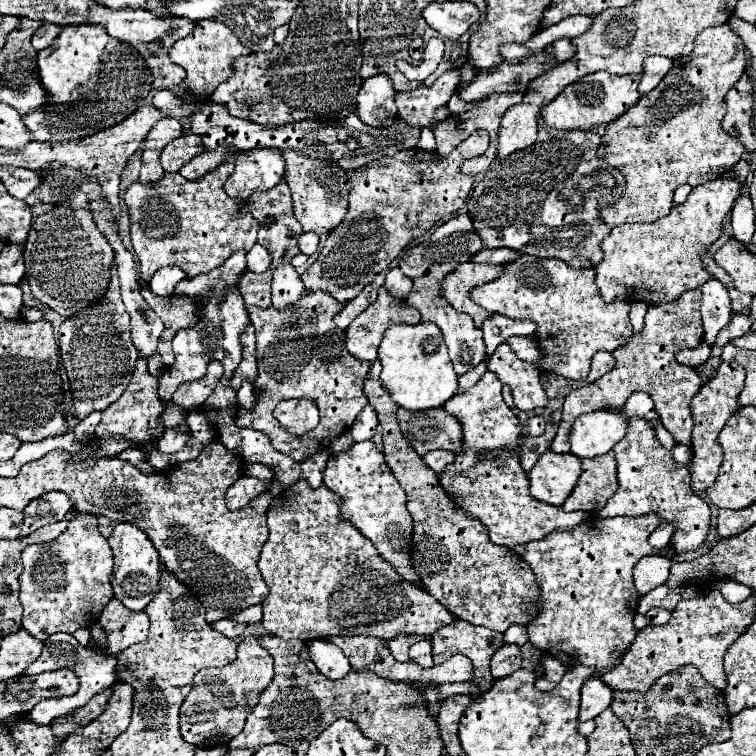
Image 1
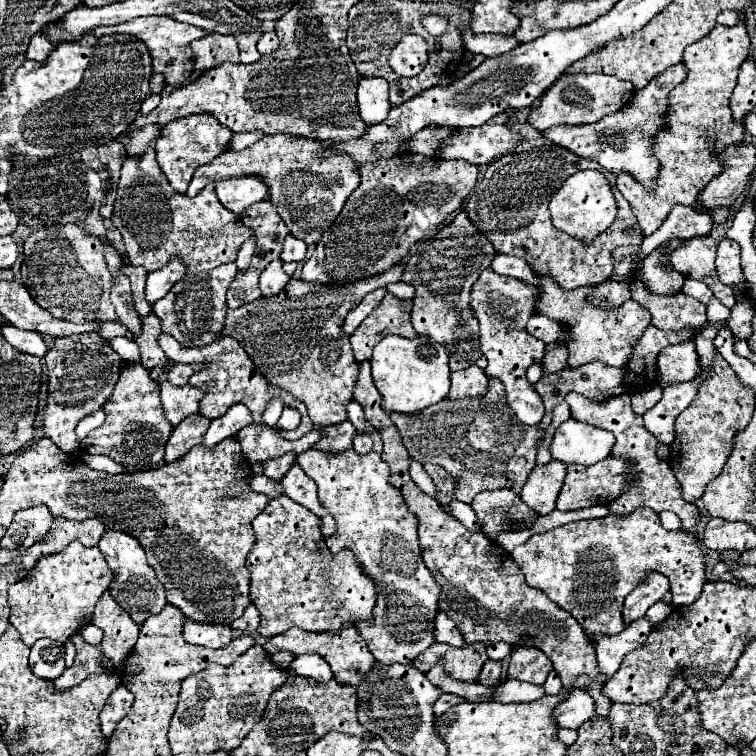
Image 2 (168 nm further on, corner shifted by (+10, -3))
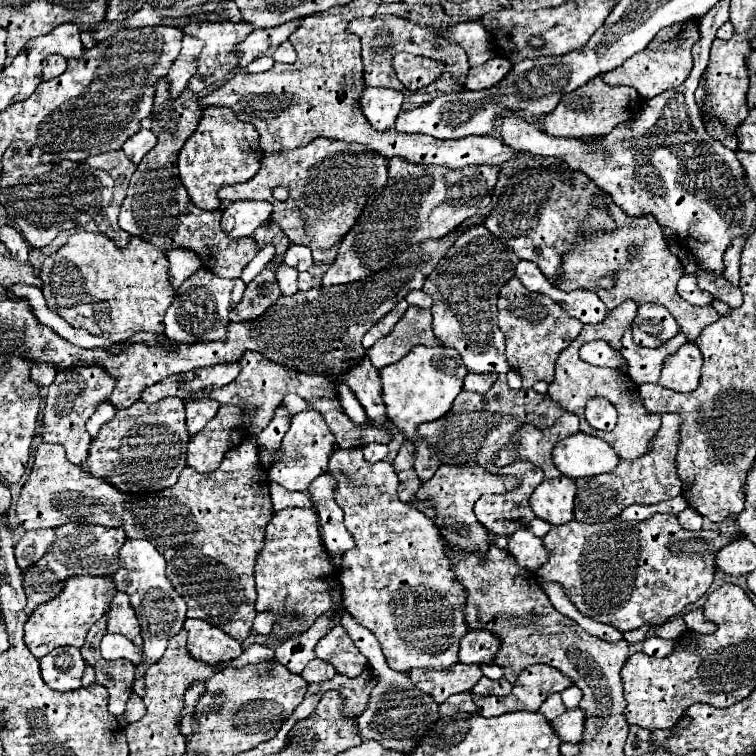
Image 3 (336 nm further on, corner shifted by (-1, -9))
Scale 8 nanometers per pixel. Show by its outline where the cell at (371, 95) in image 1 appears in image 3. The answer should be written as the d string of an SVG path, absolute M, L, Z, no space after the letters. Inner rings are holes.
M365 88L361 94L361 112L375 130L393 128L403 104L403 94L391 88Z

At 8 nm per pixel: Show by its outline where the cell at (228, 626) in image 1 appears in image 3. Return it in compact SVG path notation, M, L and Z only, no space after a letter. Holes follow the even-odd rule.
M185 620L187 630L187 650L195 660L203 664L217 666L241 656L241 644L221 632L219 628L207 624L205 620Z

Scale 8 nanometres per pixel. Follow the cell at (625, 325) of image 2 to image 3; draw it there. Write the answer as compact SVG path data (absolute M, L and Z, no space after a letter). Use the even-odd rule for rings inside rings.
M643 304L633 322L635 342L645 348L659 348L679 332L675 318L659 304Z

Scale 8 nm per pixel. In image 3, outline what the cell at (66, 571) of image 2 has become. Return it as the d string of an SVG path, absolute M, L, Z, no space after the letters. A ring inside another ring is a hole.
M73 576L65 582L65 590L51 602L41 604L25 624L25 646L35 658L43 658L59 646L81 648L89 628L103 616L107 604L115 596L111 576Z

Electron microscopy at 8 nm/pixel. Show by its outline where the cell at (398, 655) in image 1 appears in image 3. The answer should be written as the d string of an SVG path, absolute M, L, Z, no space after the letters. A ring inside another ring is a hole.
M361 448L335 450L329 460L329 474L337 480L335 500L345 512L345 526L355 540L355 548L343 554L343 600L347 612L369 628L383 650L389 668L409 672L413 668L443 670L459 662L459 640L465 636L467 622L463 608L467 604L465 588L455 580L451 562L445 556L445 544L433 520L417 508L397 498L397 474L391 464L367 462Z

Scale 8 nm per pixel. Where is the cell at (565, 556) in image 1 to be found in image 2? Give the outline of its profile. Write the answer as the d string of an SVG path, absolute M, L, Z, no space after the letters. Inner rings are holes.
M638 508L624 518L604 516L604 518L594 518L594 520L572 522L572 524L558 526L548 532L534 534L528 542L512 550L512 558L522 570L522 574L526 576L526 584L542 590L554 604L558 604L562 610L572 614L590 640L596 640L596 636L600 634L612 636L624 630L624 620L622 620L624 598L646 576L648 570L658 570L670 580L672 602L676 606L692 604L700 596L702 586L706 582L704 556L696 544L694 534L686 534L682 530L676 530L676 532L664 530L660 526L658 514L648 508Z

